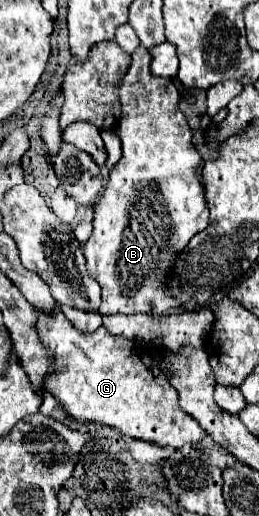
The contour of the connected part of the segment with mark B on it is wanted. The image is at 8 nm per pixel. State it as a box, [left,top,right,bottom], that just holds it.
[84,47,210,317]

